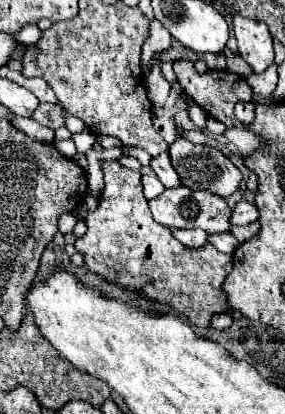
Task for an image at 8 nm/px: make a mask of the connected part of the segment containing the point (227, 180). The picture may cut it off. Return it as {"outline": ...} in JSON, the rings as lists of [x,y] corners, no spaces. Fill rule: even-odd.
{"outline":[[[176,139],[170,145],[168,153],[170,153],[170,161],[172,161],[174,169],[180,175],[180,183],[190,189],[202,189],[202,191],[210,191],[220,197],[228,197],[238,189],[238,185],[242,181],[238,167],[222,151],[212,149],[208,145],[194,145],[186,139]]]}

